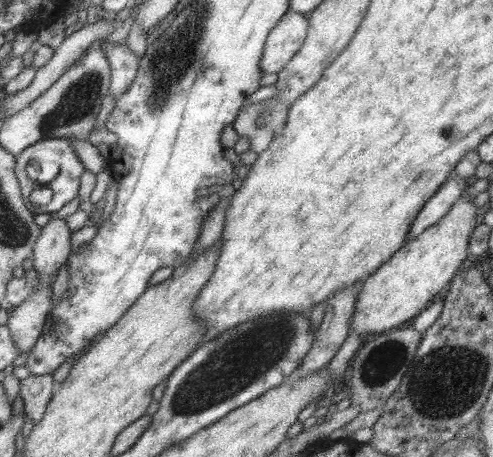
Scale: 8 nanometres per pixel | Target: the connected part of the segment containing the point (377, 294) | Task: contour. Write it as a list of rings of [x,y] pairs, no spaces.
[[[461,194],[437,223],[409,239],[375,272],[369,274],[357,292],[349,321],[350,332],[361,332],[365,336],[391,331],[399,324],[411,322],[434,301],[465,260],[469,235],[477,226],[475,209],[473,198]]]

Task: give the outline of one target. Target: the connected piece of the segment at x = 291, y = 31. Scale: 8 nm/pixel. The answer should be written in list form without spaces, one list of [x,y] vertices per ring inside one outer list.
[[[287,10],[273,25],[264,42],[260,60],[262,73],[279,72],[301,48],[307,28],[308,20],[302,14]]]

